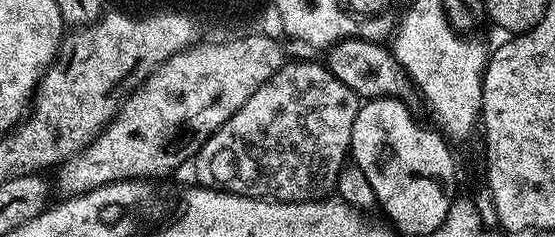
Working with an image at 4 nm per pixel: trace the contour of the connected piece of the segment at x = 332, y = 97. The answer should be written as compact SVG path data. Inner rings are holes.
M292 61L281 65L280 70L275 73L270 80L262 83L246 103L231 117L218 131L214 131L211 137L206 139L206 143L201 145L200 150L196 152L194 166L196 165L196 177L201 186L209 189L223 189L225 193L237 193L239 197L263 197L270 201L318 201L327 198L335 190L336 181L340 177L340 170L346 164L346 158L349 156L351 147L351 128L354 127L355 116L361 107L361 98L357 97L346 83L342 83L328 69L327 64L316 61Z

